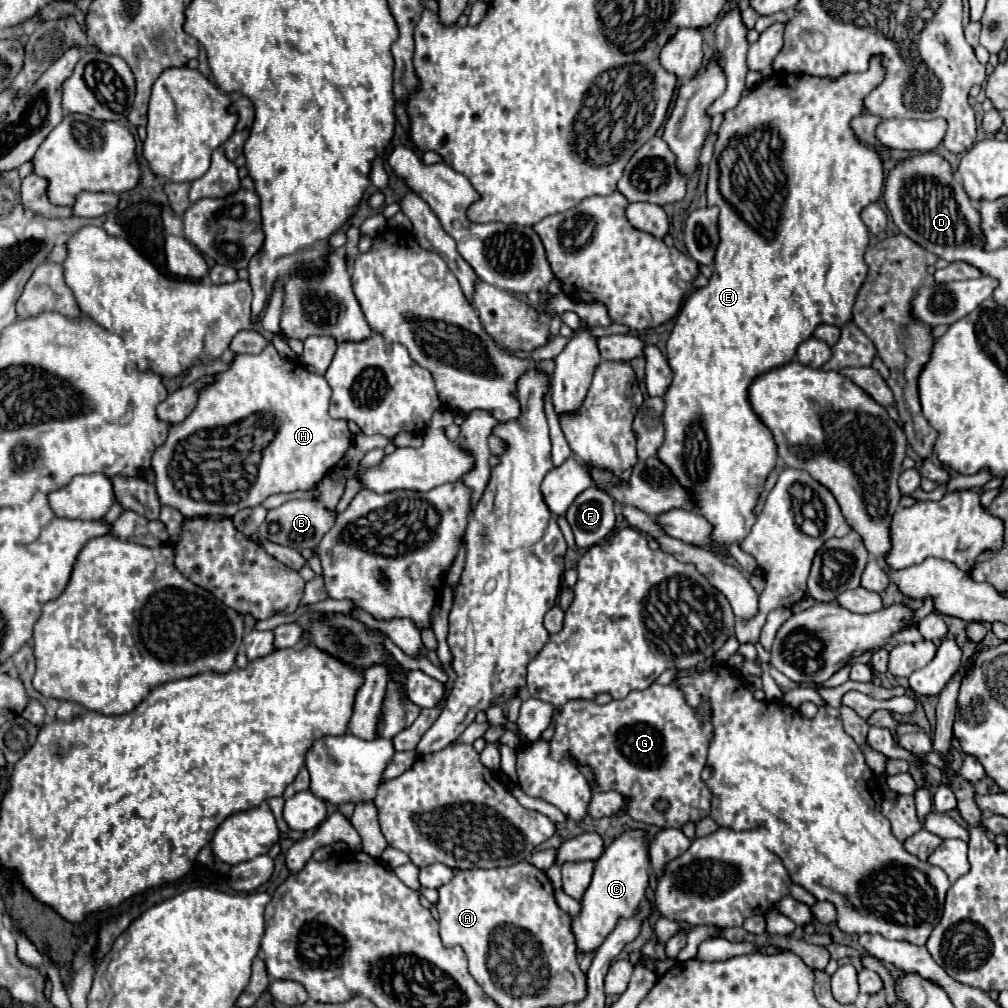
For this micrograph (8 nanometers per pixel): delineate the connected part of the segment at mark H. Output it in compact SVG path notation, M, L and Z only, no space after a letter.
M272 344L260 354L236 356L230 370L220 372L216 382L200 392L200 400L190 416L172 426L168 440L156 450L152 460L160 502L188 518L202 514L234 516L242 508L262 504L272 494L318 486L344 458L352 442L348 424L328 414L330 396L332 390L324 376L304 370L300 362L284 360Z

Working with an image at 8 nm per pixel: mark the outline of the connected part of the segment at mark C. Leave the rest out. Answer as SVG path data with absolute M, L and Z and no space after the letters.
M626 830L624 834L614 838L608 848L604 848L602 856L594 864L594 878L584 892L580 916L572 920L572 930L576 934L576 944L580 946L580 952L596 950L614 930L620 916L628 918L636 912L648 888L648 870L650 854L644 830Z

